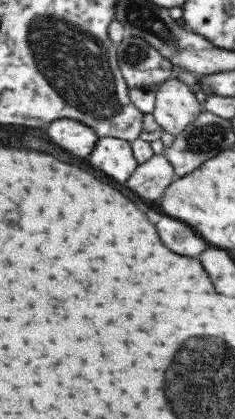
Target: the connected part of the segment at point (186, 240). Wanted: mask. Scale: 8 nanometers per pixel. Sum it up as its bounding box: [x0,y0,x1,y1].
[158,215,210,259]

